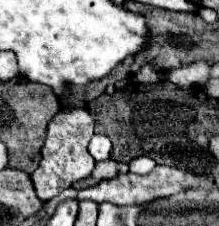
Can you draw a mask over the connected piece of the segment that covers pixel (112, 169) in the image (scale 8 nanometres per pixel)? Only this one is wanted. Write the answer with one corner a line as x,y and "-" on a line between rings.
105,159
105,161
99,161
95,163
95,169
89,177
73,183
75,189
85,189
85,187
93,187
95,183
103,181
103,179
113,179
115,175
119,173
127,173
129,171
129,165
127,163
119,163
119,161
113,161
113,159

